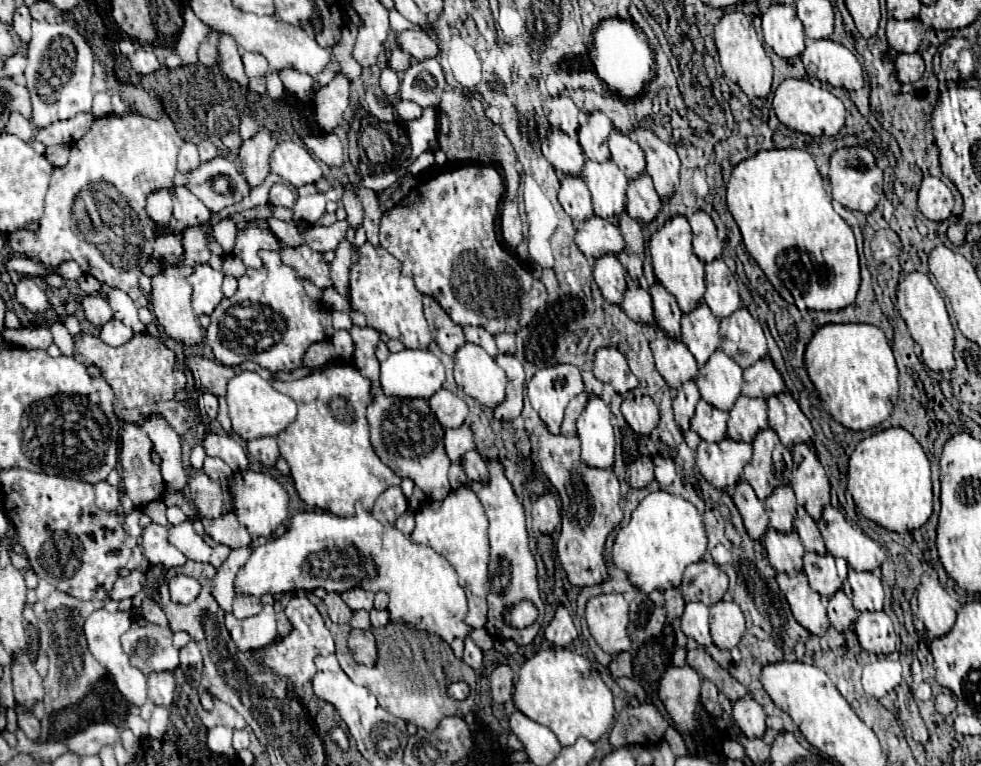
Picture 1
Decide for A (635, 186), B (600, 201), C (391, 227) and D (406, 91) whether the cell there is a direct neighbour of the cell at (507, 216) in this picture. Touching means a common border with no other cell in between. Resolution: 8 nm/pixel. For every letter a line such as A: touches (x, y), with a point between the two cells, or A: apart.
A: apart
B: apart
C: touches (500, 201)
D: touches (440, 97)

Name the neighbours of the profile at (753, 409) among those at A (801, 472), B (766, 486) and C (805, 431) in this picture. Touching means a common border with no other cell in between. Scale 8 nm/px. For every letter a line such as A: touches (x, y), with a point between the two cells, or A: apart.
A: apart
B: touches (757, 432)
C: touches (767, 412)

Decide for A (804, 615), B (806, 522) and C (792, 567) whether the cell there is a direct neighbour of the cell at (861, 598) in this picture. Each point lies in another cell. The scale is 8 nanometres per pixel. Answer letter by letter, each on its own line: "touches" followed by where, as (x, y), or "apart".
A: apart
B: apart
C: apart

